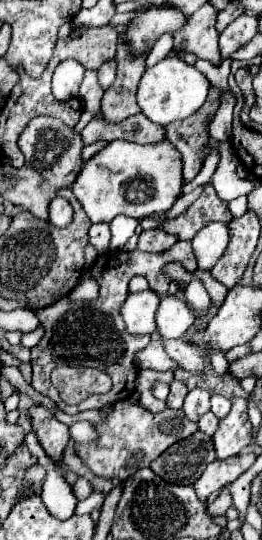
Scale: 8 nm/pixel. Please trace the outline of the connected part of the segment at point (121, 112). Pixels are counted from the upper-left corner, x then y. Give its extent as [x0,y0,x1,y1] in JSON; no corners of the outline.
[102,44,144,124]

